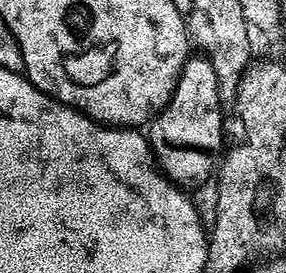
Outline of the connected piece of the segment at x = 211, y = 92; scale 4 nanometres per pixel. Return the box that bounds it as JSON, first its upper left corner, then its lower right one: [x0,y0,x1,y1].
[147,54,223,190]

